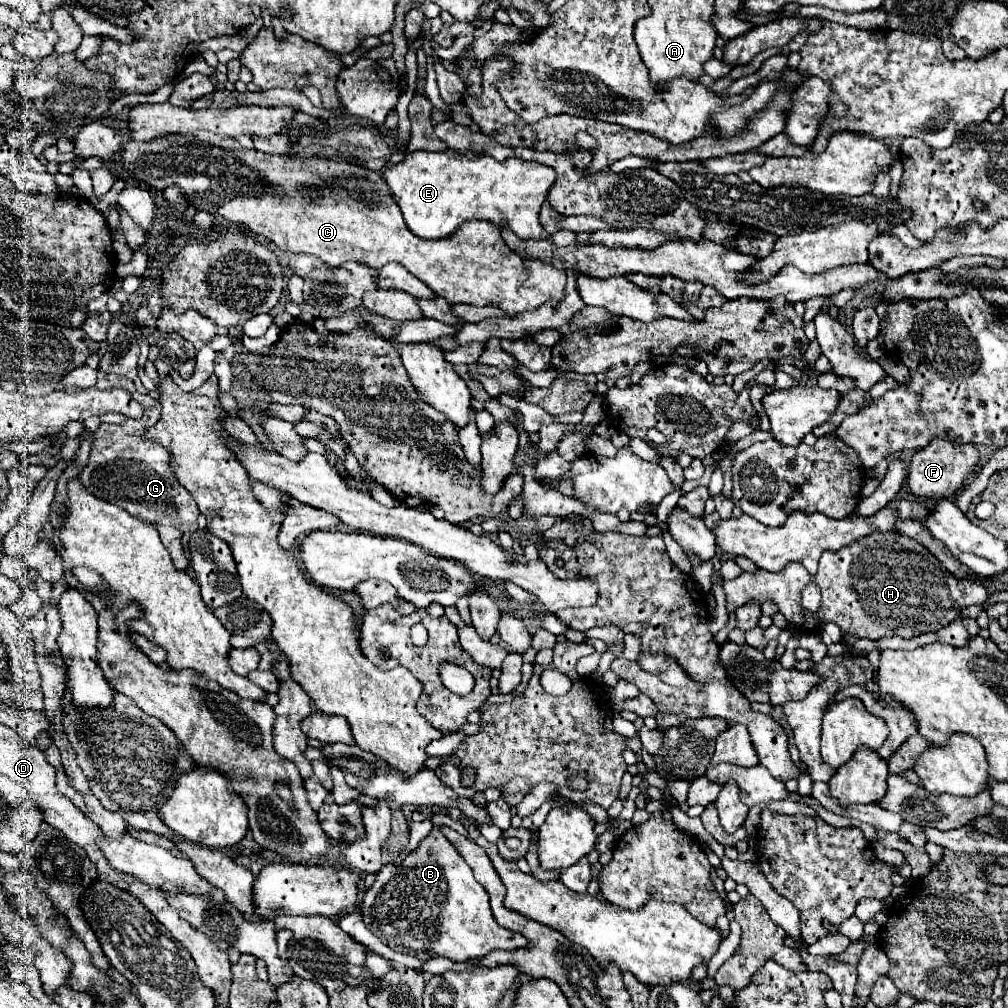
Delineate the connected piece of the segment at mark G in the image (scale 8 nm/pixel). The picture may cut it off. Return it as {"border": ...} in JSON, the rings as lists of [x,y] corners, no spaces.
{"border":[[[157,402],[143,404],[145,412],[141,418],[129,418],[125,424],[101,424],[93,434],[93,446],[89,464],[81,472],[83,486],[97,498],[115,502],[125,508],[131,516],[139,520],[155,522],[155,528],[161,536],[161,542],[171,554],[171,560],[177,570],[185,572],[189,562],[183,554],[181,538],[191,528],[197,528],[199,508],[189,492],[177,482],[175,474],[169,468],[169,452],[153,442],[145,442],[143,434],[159,420],[161,408]]]}

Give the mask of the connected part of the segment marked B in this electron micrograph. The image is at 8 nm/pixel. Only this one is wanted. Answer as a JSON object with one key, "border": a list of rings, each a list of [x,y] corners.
{"border":[[[433,828],[405,862],[387,862],[373,886],[363,894],[363,924],[391,950],[419,960],[443,956],[451,962],[483,958],[491,950],[515,950],[527,946],[527,938],[501,928],[491,912],[489,896],[475,880],[457,848]]]}

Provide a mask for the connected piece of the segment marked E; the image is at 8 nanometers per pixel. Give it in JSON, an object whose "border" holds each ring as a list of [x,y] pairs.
{"border":[[[453,150],[409,152],[403,162],[383,168],[383,176],[409,230],[423,240],[449,238],[467,220],[491,220],[493,224],[509,228],[523,240],[539,240],[543,234],[539,210],[555,182],[555,170],[539,162],[521,158],[497,162],[491,156],[469,160]]]}

